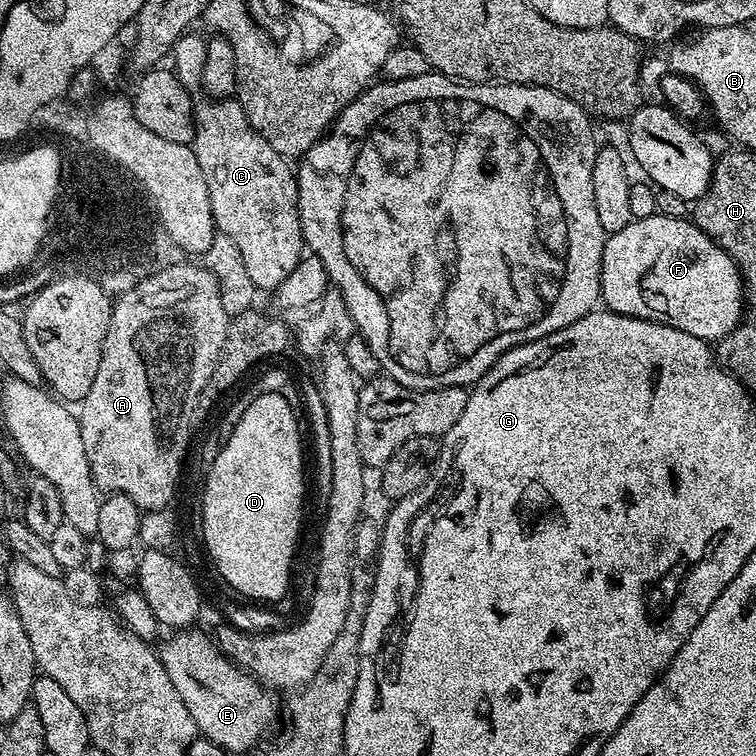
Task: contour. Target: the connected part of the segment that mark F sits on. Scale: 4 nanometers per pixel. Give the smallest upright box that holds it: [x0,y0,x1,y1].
[600,214,746,342]

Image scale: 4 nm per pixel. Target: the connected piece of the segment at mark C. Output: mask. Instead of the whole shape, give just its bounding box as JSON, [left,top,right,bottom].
[190,99,306,290]

